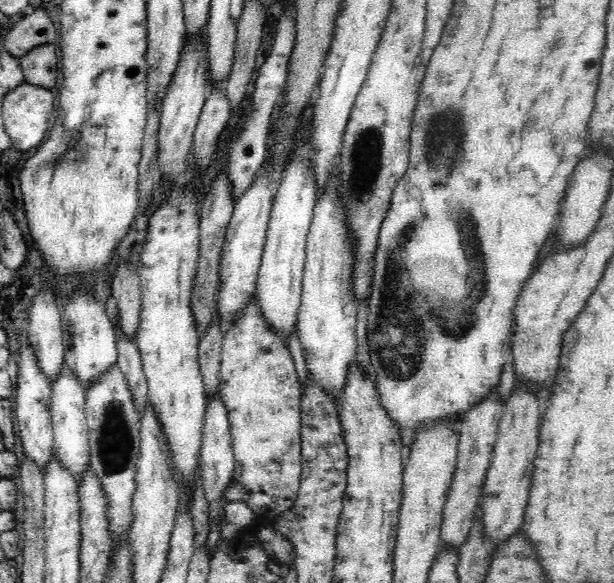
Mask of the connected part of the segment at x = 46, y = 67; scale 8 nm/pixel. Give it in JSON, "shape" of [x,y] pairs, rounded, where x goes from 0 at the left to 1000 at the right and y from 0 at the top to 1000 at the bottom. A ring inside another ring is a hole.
{"shape":[[[86,75],[59,79],[33,99],[33,113],[42,144],[77,153],[90,149],[98,117],[93,113],[93,93]]]}

